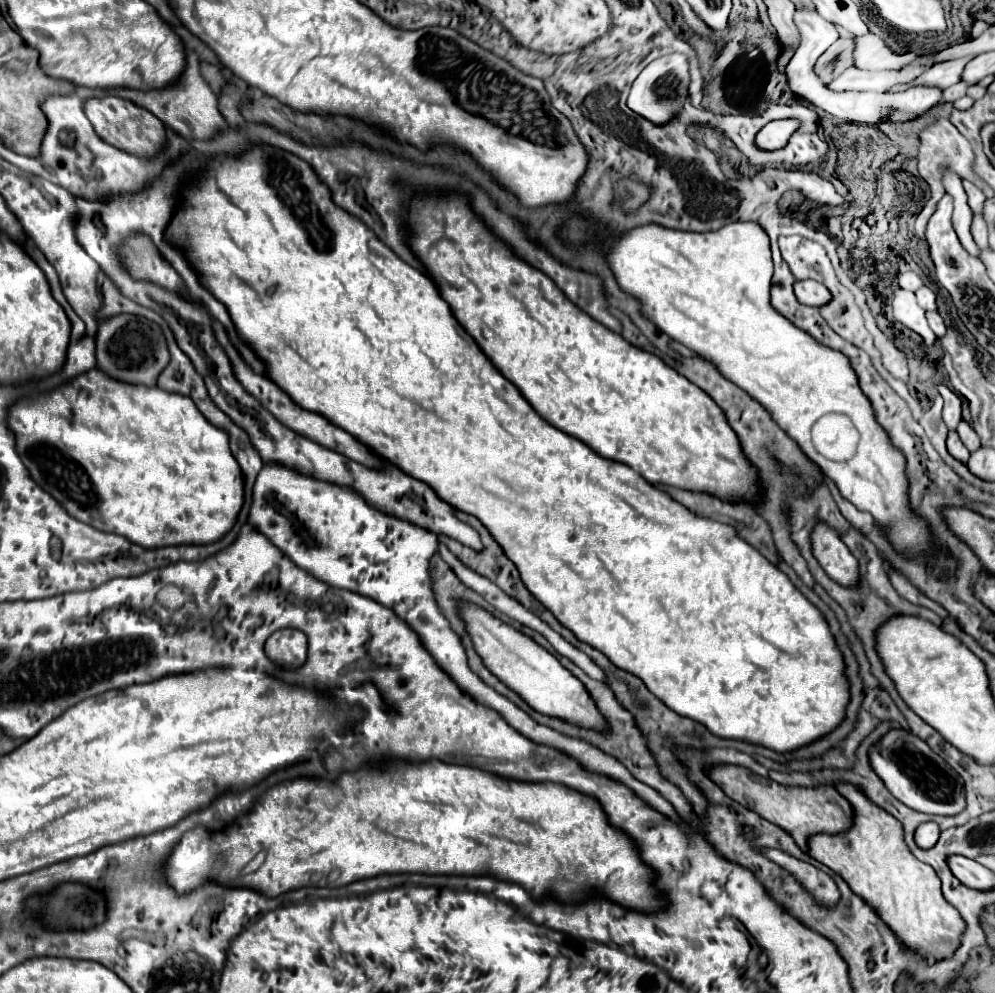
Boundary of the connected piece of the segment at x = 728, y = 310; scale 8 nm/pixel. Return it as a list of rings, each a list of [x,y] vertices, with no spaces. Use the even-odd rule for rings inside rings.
[[[734,222],[706,234],[680,232],[656,224],[646,224],[622,234],[608,252],[608,262],[620,288],[642,302],[642,314],[646,318],[650,318],[676,342],[692,348],[704,360],[712,362],[722,374],[726,374],[730,382],[746,390],[752,398],[758,398],[758,402],[772,414],[778,426],[782,426],[782,430],[786,430],[786,434],[798,442],[800,450],[814,464],[818,464],[830,480],[836,482],[840,494],[858,510],[870,512],[874,520],[886,528],[890,542],[894,542],[900,552],[906,550],[908,554],[928,554],[928,550],[932,550],[932,538],[926,522],[922,522],[922,518],[918,518],[908,506],[908,480],[904,474],[906,460],[900,450],[890,446],[888,434],[876,422],[874,410],[868,398],[862,394],[848,358],[814,342],[814,338],[810,338],[804,330],[796,328],[772,308],[770,238],[766,232],[762,232],[760,224]],[[830,412],[846,414],[860,434],[858,452],[846,462],[832,462],[818,454],[812,446],[810,430],[814,422]]]

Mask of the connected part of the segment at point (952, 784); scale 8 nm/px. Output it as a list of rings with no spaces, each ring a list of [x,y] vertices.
[[[904,728],[888,730],[868,752],[870,766],[882,778],[884,786],[906,806],[926,814],[958,814],[966,806],[964,782],[952,766],[938,756],[926,742]]]

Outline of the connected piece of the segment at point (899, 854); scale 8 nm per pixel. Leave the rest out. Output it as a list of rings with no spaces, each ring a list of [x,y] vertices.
[[[836,784],[834,788],[852,804],[854,824],[842,834],[810,836],[808,854],[840,874],[858,896],[874,906],[904,946],[918,950],[930,960],[948,958],[958,948],[966,924],[942,896],[940,878],[934,868],[912,856],[904,844],[900,822],[880,806],[872,804],[860,786]]]

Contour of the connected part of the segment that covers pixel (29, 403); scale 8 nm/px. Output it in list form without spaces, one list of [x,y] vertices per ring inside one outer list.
[[[92,368],[90,372],[74,376],[70,382],[62,384],[60,388],[44,394],[30,394],[22,400],[18,400],[10,410],[8,410],[8,426],[16,434],[16,450],[18,456],[22,458],[22,464],[26,466],[30,478],[50,492],[52,498],[56,498],[74,518],[82,520],[84,524],[90,524],[102,532],[112,532],[128,538],[134,544],[140,544],[144,548],[160,548],[160,546],[176,546],[176,544],[210,544],[220,540],[236,522],[236,516],[244,504],[244,480],[240,466],[236,458],[228,450],[228,436],[224,430],[210,426],[202,414],[198,414],[196,404],[182,396],[182,394],[172,394],[166,392],[158,386],[130,386],[124,382],[110,382],[102,374],[102,370]]]

